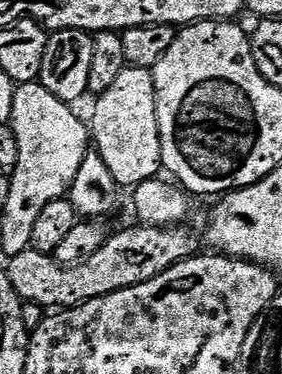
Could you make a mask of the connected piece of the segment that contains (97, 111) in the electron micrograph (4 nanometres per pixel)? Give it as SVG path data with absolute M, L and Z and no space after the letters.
M126 67L106 93L97 98L98 106L94 109L94 125L92 121L92 141L98 145L97 156L102 159L112 179L119 187L126 185L142 185L150 181L159 172L163 172L162 164L162 127L158 115L158 87L154 84L153 72L149 69Z

